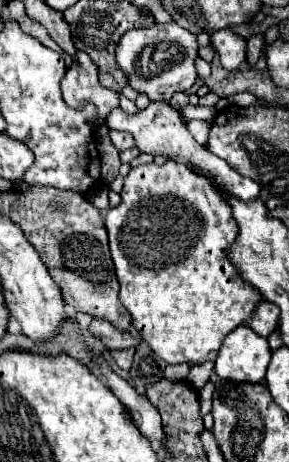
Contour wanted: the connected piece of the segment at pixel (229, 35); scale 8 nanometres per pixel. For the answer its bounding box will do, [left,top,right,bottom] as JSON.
[210,30,246,72]

